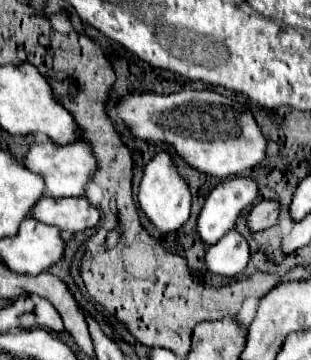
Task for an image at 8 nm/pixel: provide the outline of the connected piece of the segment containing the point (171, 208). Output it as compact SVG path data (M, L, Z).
M160 148L154 154L154 158L146 164L144 178L138 190L138 204L142 212L154 222L154 226L162 232L176 232L188 220L192 208L192 194L188 188L188 180L180 172L174 156L166 148Z

